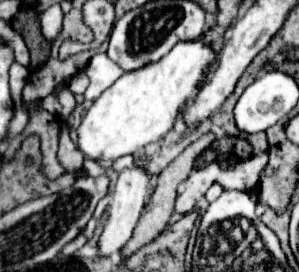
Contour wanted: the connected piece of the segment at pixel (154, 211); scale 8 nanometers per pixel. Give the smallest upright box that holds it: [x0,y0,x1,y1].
[122,133,216,255]

